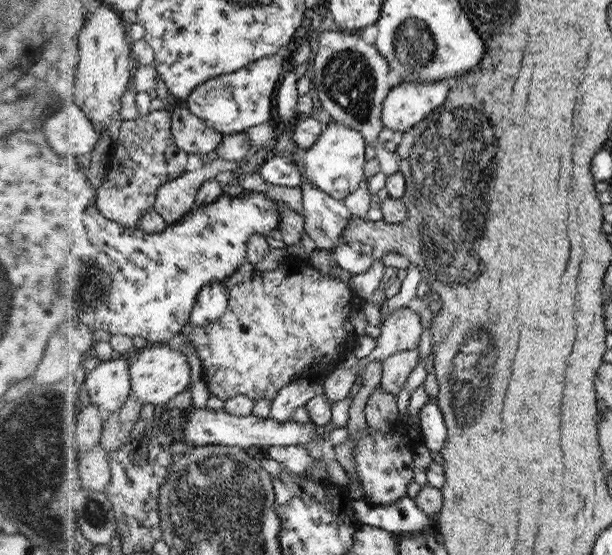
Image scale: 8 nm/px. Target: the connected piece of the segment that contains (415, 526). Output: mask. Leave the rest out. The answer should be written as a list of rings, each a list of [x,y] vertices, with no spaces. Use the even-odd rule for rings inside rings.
[[[355,496],[352,509],[361,524],[376,526],[401,536],[433,531],[437,523],[436,516],[427,516],[418,508],[416,501],[407,496],[388,506],[372,505]]]

